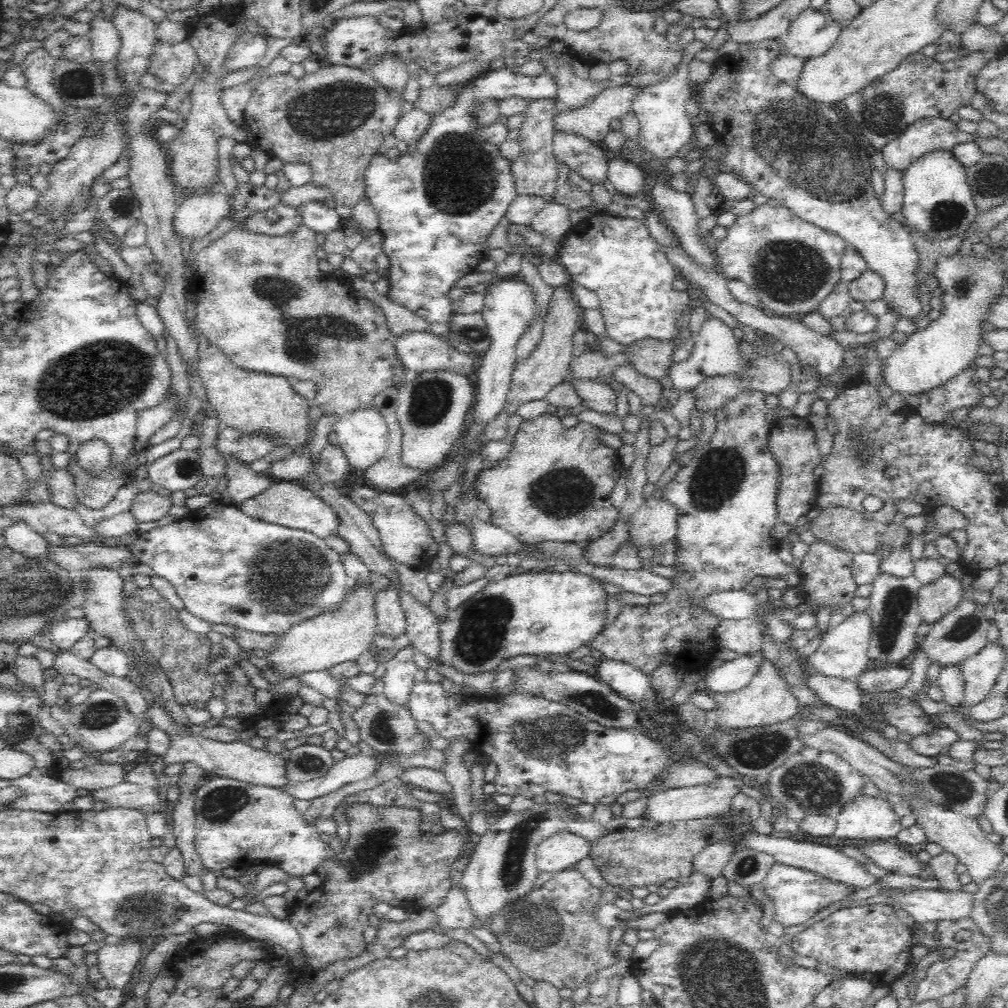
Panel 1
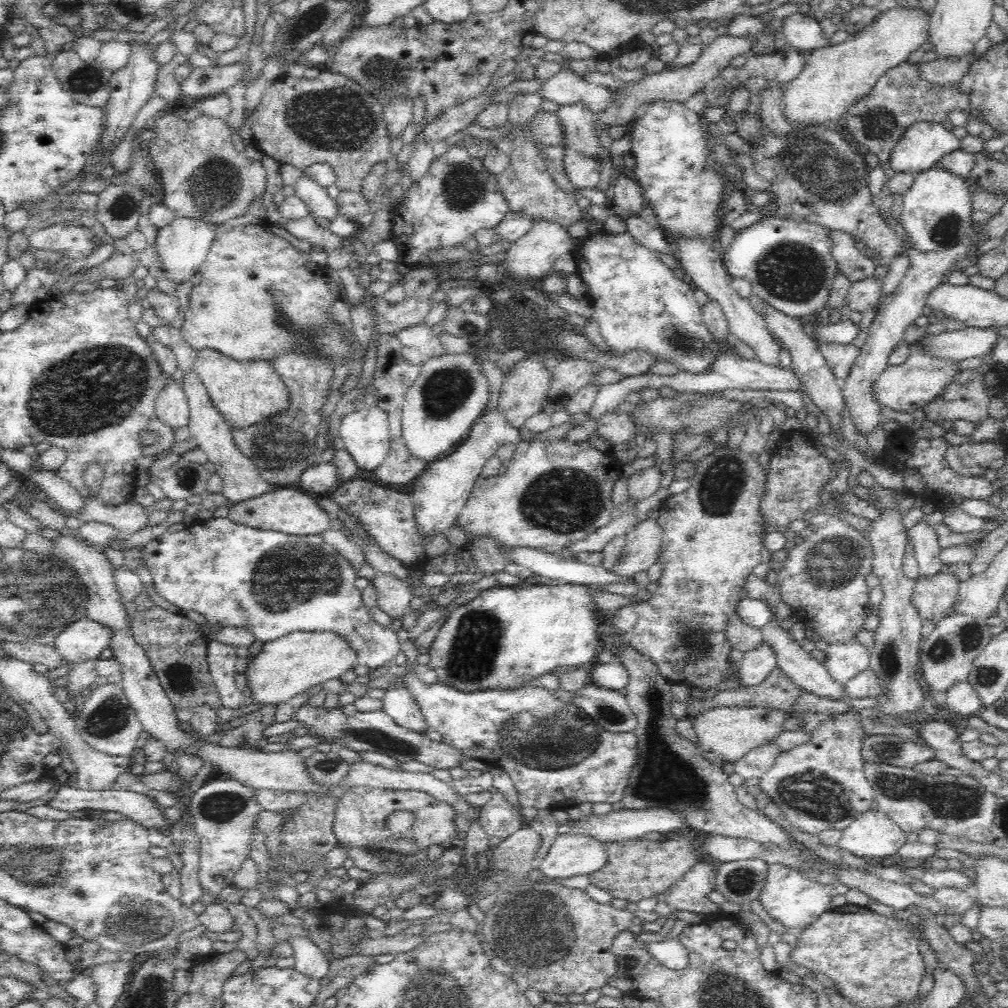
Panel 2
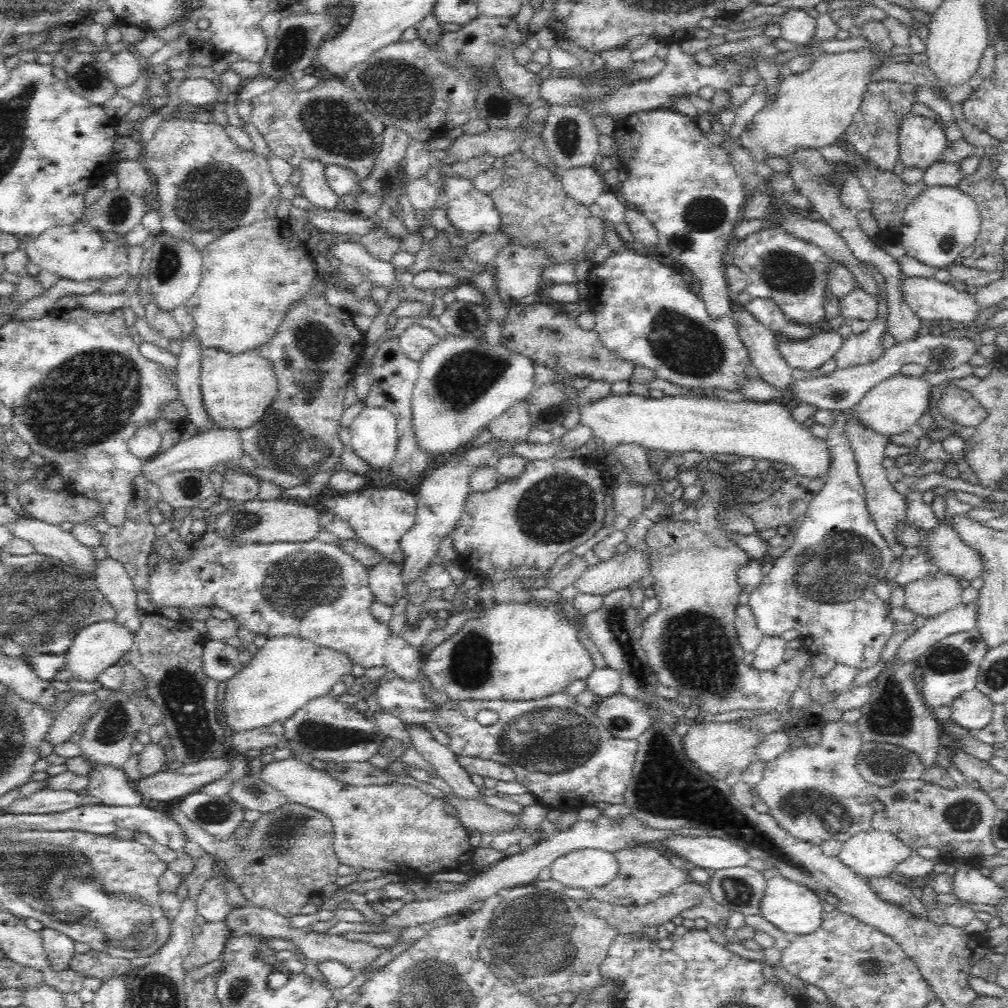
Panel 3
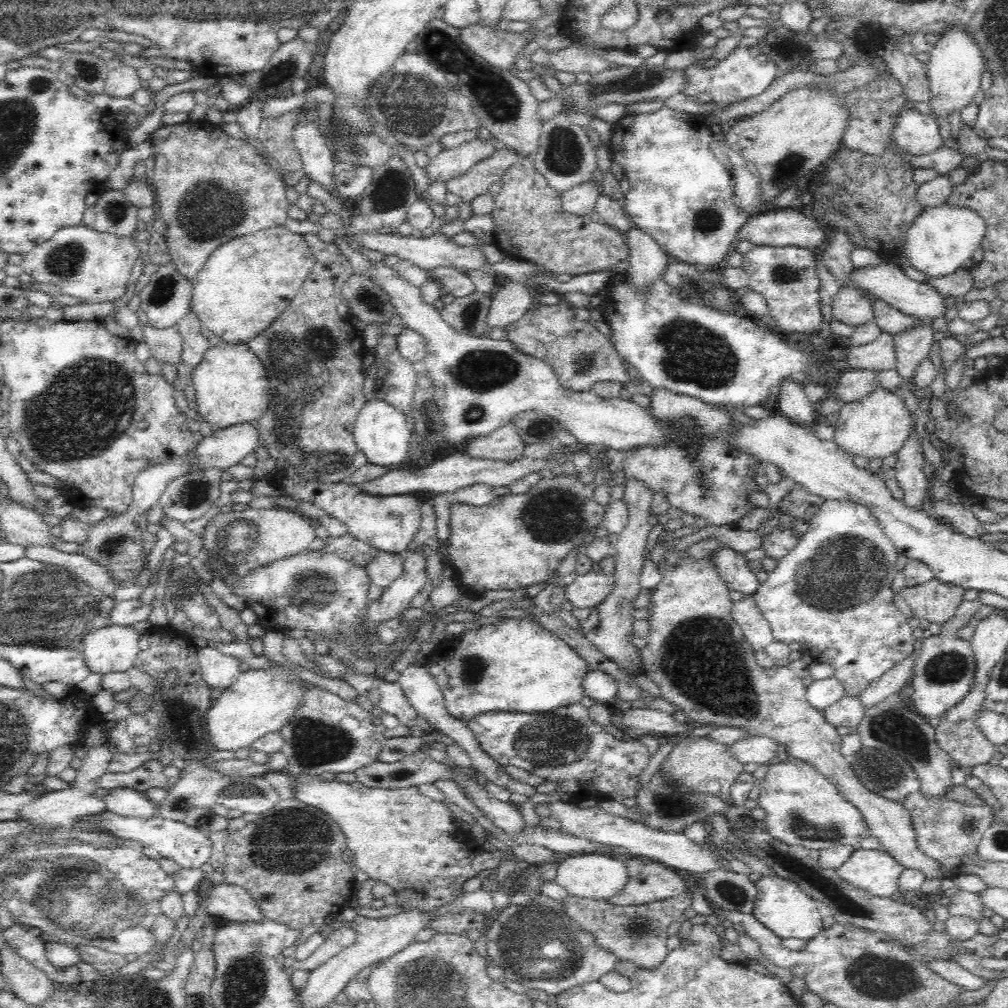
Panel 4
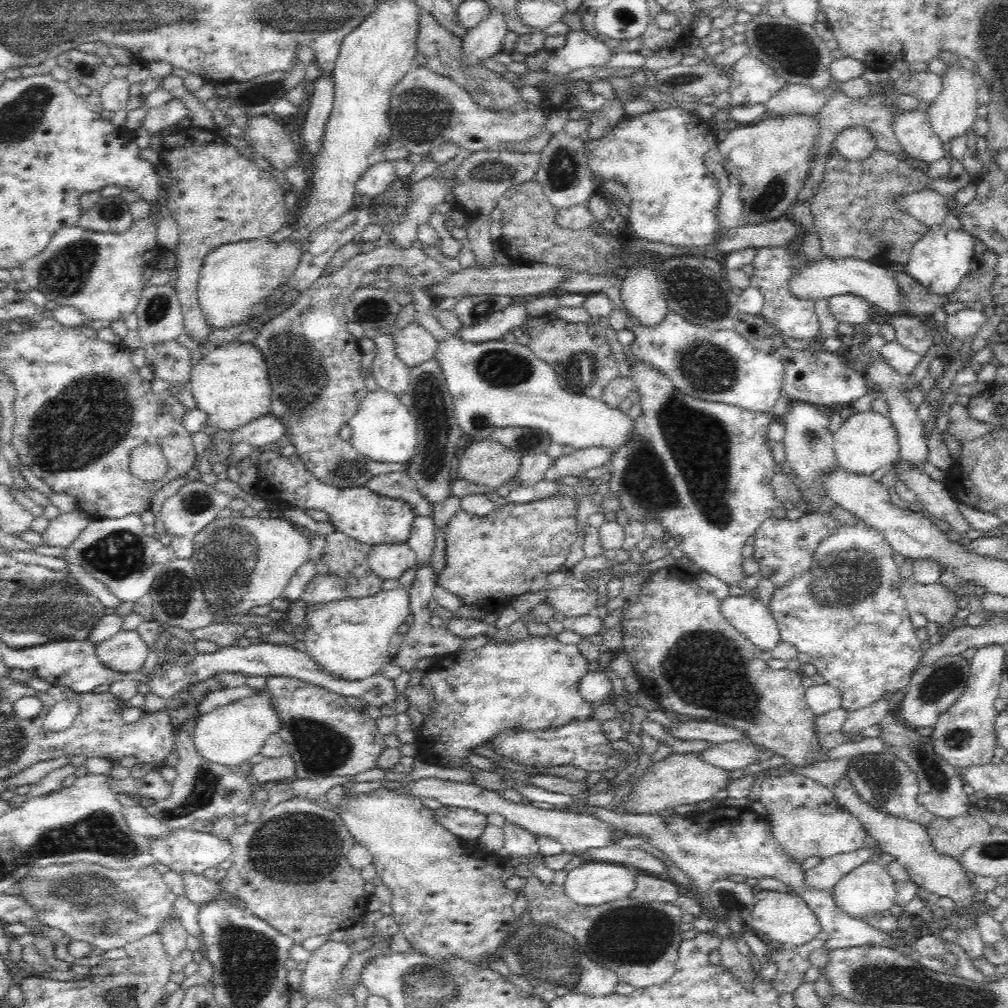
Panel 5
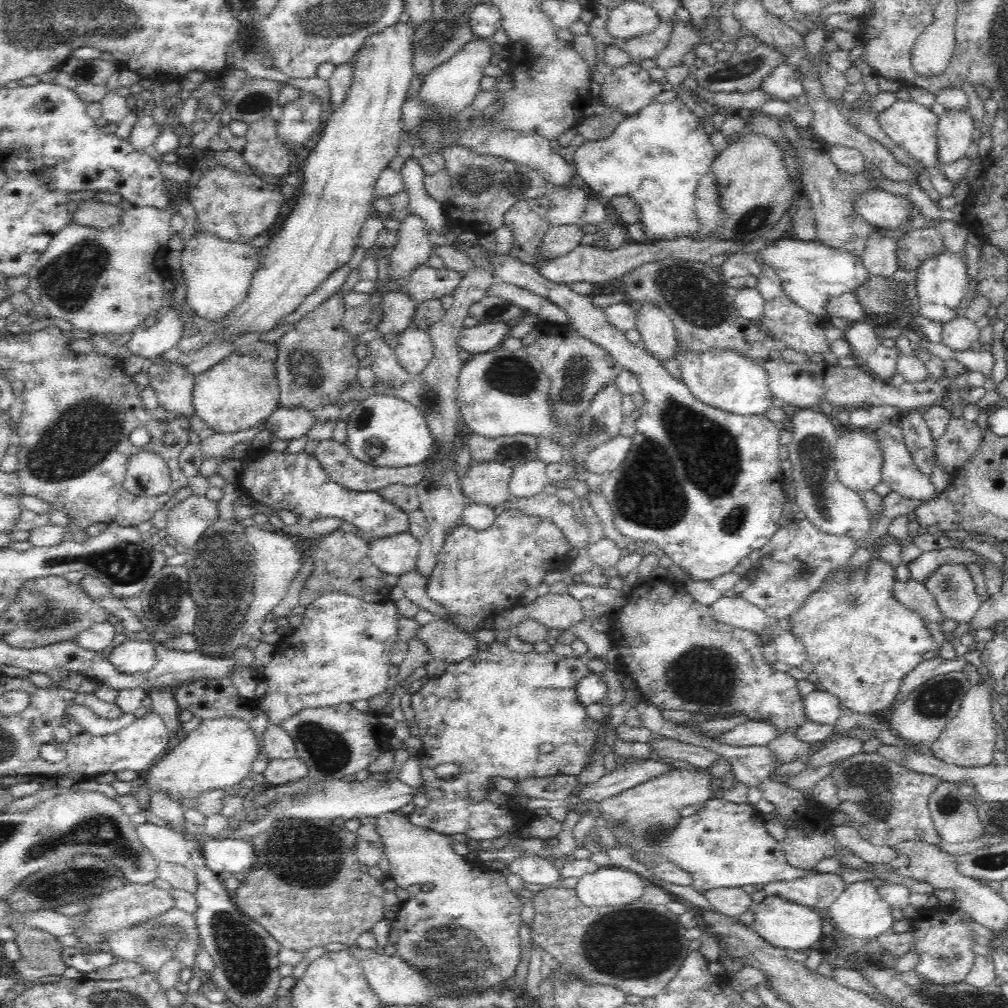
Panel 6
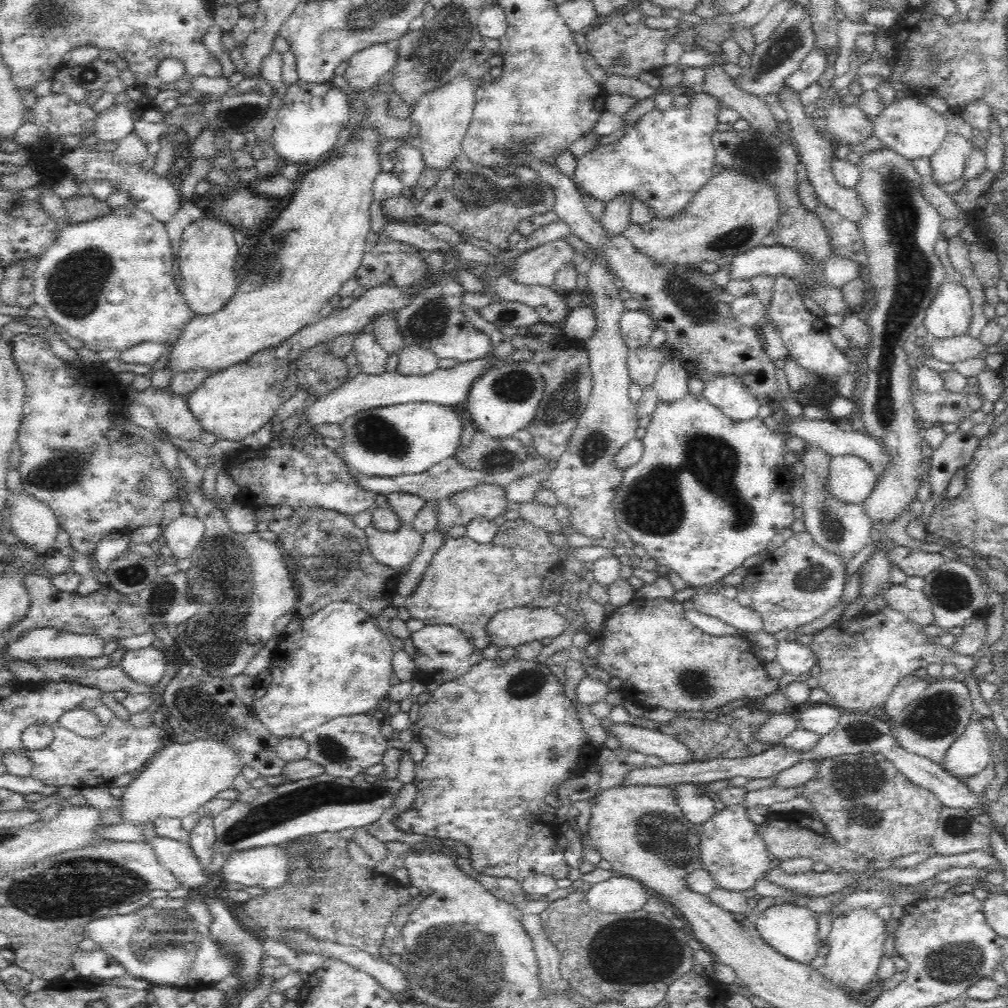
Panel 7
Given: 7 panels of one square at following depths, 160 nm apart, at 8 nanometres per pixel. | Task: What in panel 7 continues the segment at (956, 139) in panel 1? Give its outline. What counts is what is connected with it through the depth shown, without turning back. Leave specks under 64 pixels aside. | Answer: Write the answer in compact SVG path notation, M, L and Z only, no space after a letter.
M906 97L885 106L876 118L873 118L873 134L888 148L907 160L931 158L942 144L948 125L943 114L937 113L918 98Z

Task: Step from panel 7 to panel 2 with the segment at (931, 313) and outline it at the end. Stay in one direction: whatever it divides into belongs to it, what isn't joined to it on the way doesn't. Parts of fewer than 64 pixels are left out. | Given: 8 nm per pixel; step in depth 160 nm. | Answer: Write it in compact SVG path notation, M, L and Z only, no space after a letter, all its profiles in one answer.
M930 165L930 168L916 174L914 182L902 198L903 206L899 218L901 226L908 234L912 248L918 248L921 252L950 248L950 245L964 238L974 224L973 193L968 180L942 165Z

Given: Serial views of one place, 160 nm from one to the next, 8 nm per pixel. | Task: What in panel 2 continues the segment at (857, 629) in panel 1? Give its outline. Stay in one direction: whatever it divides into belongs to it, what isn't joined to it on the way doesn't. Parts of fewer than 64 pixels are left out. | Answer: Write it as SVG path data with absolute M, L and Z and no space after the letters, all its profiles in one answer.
M856 637L845 641L830 641L825 650L825 667L832 679L843 685L859 672L869 668L870 651Z

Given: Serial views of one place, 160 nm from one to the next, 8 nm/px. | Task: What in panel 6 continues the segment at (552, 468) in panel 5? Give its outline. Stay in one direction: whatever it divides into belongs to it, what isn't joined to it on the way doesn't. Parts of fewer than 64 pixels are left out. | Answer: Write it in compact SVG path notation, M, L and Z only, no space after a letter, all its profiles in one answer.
M622 433L612 440L607 440L603 445L598 445L587 454L583 462L584 470L605 476L622 464L630 450L630 445L631 438Z

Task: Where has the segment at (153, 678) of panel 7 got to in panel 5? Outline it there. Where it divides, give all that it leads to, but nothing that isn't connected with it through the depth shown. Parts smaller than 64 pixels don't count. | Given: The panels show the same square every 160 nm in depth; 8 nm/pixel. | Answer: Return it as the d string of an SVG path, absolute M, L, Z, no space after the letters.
M121 630L109 639L98 641L95 655L104 667L118 673L140 670L150 649L135 630Z

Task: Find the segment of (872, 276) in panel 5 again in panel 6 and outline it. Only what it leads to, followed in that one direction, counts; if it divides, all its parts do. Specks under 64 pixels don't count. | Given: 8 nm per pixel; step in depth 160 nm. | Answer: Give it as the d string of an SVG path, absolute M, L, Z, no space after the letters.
M780 239L759 252L761 266L769 264L777 270L784 293L798 307L825 321L830 320L826 304L836 296L856 293L871 278L860 257L847 251L829 248L817 241Z

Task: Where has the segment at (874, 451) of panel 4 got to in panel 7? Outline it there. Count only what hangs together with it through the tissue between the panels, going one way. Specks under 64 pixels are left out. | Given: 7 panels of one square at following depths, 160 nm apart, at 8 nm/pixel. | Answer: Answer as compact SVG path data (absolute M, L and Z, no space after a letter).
M840 453L830 462L830 491L848 503L864 503L872 494L878 476L870 463L856 453Z

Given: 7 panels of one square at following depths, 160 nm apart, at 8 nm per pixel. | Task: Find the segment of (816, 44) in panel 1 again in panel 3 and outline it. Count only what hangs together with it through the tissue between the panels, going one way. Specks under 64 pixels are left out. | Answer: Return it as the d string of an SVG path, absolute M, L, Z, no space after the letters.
M790 8L783 12L779 22L781 37L796 44L804 46L815 36L815 19L802 9Z

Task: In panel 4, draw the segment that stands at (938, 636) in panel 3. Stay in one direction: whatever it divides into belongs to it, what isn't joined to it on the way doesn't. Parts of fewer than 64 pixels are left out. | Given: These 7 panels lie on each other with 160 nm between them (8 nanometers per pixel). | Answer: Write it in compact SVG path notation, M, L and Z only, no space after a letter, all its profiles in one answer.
M919 644L903 659L896 661L886 672L871 680L861 692L862 707L866 710L883 701L888 695L900 691L902 686L910 682L912 668L920 652Z

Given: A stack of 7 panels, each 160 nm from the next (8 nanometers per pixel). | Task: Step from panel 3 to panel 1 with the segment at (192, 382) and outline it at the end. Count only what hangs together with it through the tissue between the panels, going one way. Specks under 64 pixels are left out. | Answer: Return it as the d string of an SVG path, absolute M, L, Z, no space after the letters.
M231 456L226 457L226 472L228 496L234 505L240 505L246 500L270 488L272 480L267 474L256 473L246 463L242 463Z

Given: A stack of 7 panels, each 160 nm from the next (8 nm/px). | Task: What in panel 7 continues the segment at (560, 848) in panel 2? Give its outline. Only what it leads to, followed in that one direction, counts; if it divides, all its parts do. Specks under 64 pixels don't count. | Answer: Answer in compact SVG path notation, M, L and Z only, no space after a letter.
M614 874L610 880L596 882L585 893L587 905L602 913L642 909L650 891L633 877Z

